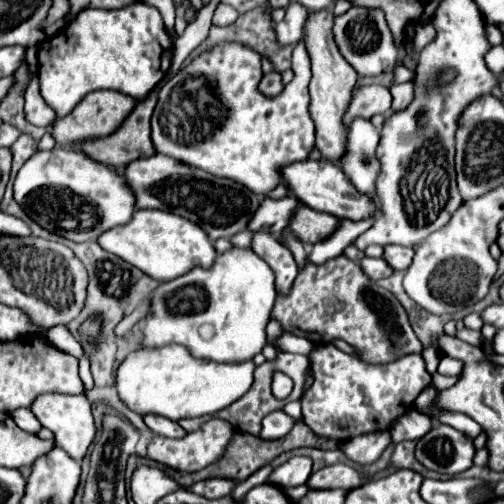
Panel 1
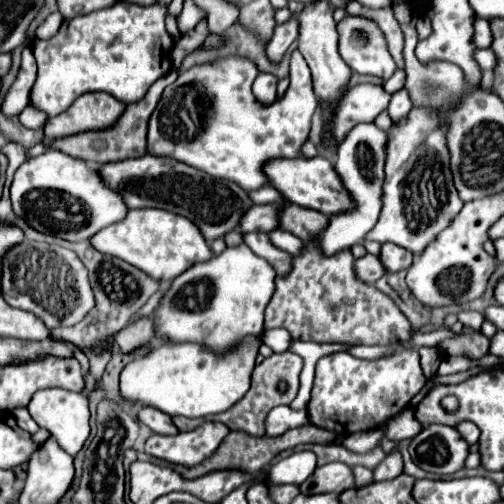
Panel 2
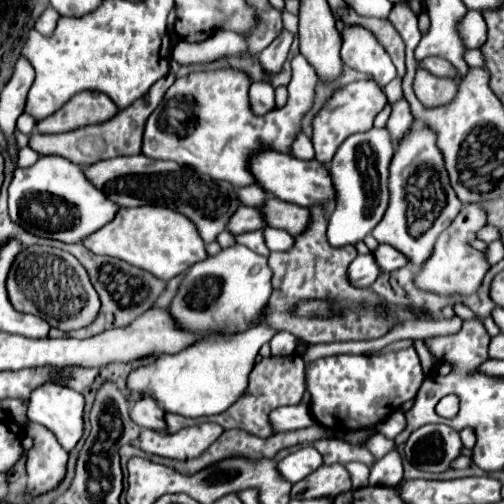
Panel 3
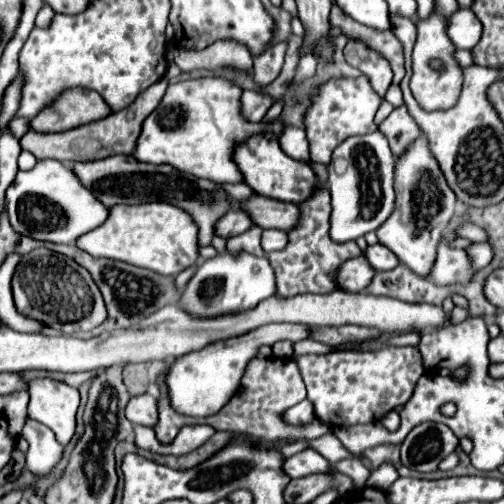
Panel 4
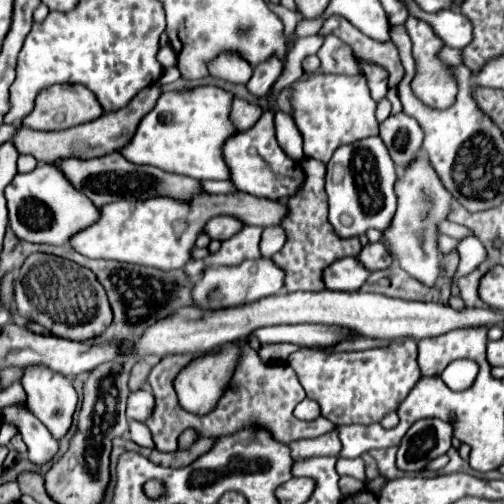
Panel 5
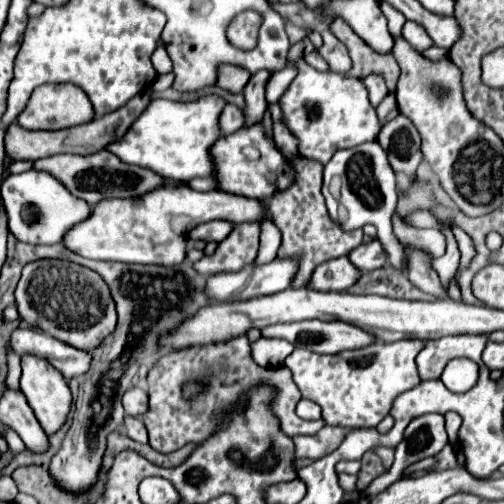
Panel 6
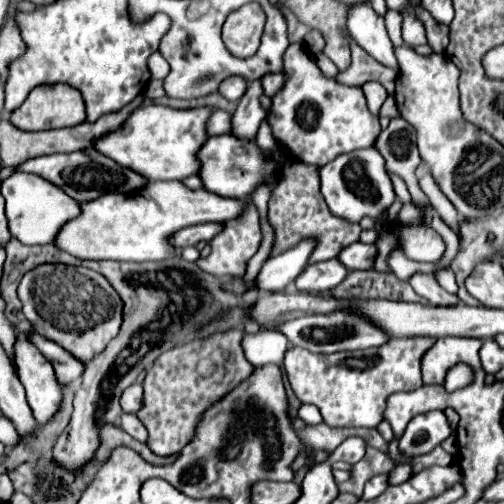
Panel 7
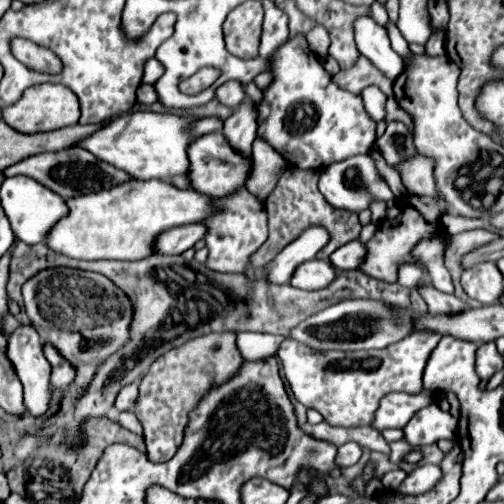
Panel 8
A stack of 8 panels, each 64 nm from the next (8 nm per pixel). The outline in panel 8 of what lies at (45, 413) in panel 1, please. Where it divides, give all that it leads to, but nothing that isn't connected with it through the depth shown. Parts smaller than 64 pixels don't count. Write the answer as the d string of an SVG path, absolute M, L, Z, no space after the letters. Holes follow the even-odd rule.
M20 324L8 336L8 358L24 386L24 406L30 414L40 416L50 402L50 364L44 358L42 342L32 324Z

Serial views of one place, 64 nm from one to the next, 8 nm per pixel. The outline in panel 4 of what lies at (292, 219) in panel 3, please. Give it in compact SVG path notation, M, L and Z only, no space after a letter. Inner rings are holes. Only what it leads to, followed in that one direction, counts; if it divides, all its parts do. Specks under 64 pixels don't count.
M250 196L244 202L238 202L244 212L252 216L252 222L260 228L278 228L278 230L290 230L298 222L298 206L264 198L264 196Z

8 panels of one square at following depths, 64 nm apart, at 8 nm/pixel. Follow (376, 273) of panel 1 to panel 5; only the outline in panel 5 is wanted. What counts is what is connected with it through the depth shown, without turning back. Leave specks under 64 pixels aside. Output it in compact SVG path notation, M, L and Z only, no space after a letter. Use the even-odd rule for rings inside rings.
M340 258L324 268L322 280L328 290L354 292L366 282L368 276L370 272L356 258Z

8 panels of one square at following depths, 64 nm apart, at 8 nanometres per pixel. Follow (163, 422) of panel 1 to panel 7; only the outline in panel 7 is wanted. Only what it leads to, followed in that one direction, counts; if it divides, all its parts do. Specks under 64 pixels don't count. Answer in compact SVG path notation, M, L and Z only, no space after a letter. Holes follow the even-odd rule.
M132 384L128 390L124 390L120 398L120 406L122 412L138 412L142 408L142 386Z

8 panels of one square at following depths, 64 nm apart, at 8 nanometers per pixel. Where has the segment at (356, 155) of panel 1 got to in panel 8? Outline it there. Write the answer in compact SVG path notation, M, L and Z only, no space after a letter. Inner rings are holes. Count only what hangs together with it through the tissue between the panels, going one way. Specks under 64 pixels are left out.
M370 154L352 156L352 158L346 158L342 162L336 162L336 164L330 164L328 168L324 168L320 172L318 190L332 206L344 208L350 212L360 212L362 208L368 208L370 200L394 200L394 194L390 192L388 184L380 178ZM404 264L404 266L400 266L400 276L398 276L398 282L402 284L402 286L406 286L406 288L416 288L416 284L418 284L418 280L420 280L420 276L422 276L422 272L420 272L420 268L416 268L414 264Z

